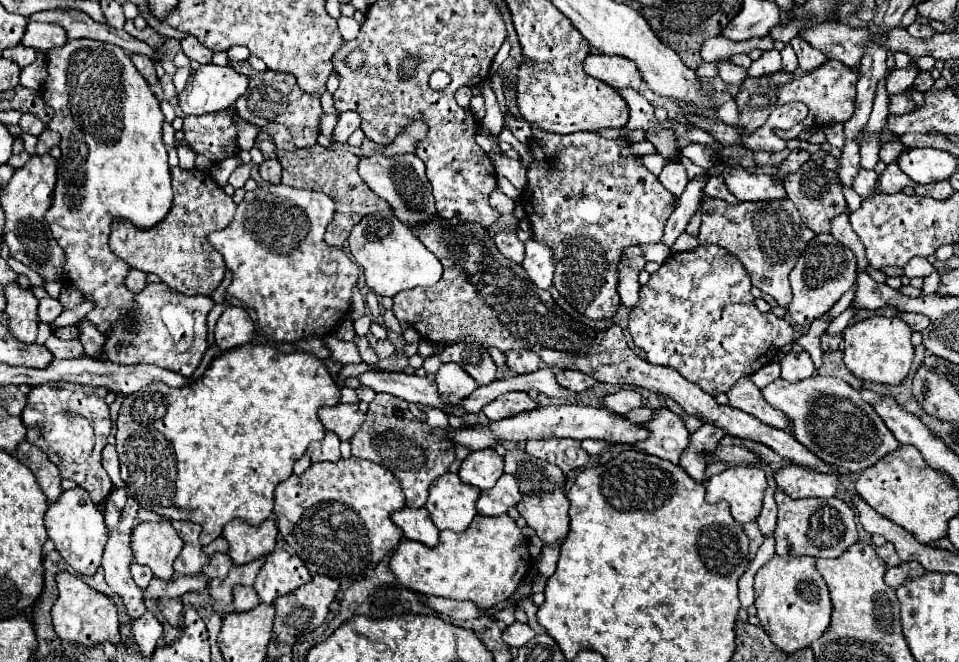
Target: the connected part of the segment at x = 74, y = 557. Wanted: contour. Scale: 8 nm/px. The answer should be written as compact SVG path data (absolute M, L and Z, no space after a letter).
M77 485L75 489L67 489L55 503L49 503L49 509L45 513L45 527L49 539L55 543L55 549L77 573L93 575L97 571L109 533L101 509L89 499L89 493L83 487Z

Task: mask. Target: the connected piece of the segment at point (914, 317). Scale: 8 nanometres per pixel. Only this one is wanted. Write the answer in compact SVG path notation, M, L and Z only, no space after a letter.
M903 311L899 317L901 317L913 331L923 331L923 329L927 329L927 325L929 325L929 319L927 319L925 315L919 315L919 313L907 313L907 311Z

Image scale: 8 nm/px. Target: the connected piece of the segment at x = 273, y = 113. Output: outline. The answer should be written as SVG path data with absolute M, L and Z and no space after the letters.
M229 61L229 65L237 73L247 75L247 79L249 79L249 91L245 91L245 95L241 95L241 99L237 99L237 103L235 103L241 119L245 119L247 123L259 125L259 127L263 127L265 123L271 123L271 121L285 125L289 129L289 133L293 137L293 145L297 149L309 149L317 143L319 117L323 113L319 95L309 95L309 93L301 91L295 83L295 77L289 73L275 73L269 69L257 71L247 61L243 61L243 63Z

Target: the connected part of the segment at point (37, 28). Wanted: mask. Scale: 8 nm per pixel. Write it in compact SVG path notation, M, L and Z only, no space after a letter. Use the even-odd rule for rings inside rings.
M31 21L29 27L25 29L25 39L21 39L25 47L33 47L37 51L61 47L65 45L65 41L67 37L61 27L55 27L53 23L31 23Z

